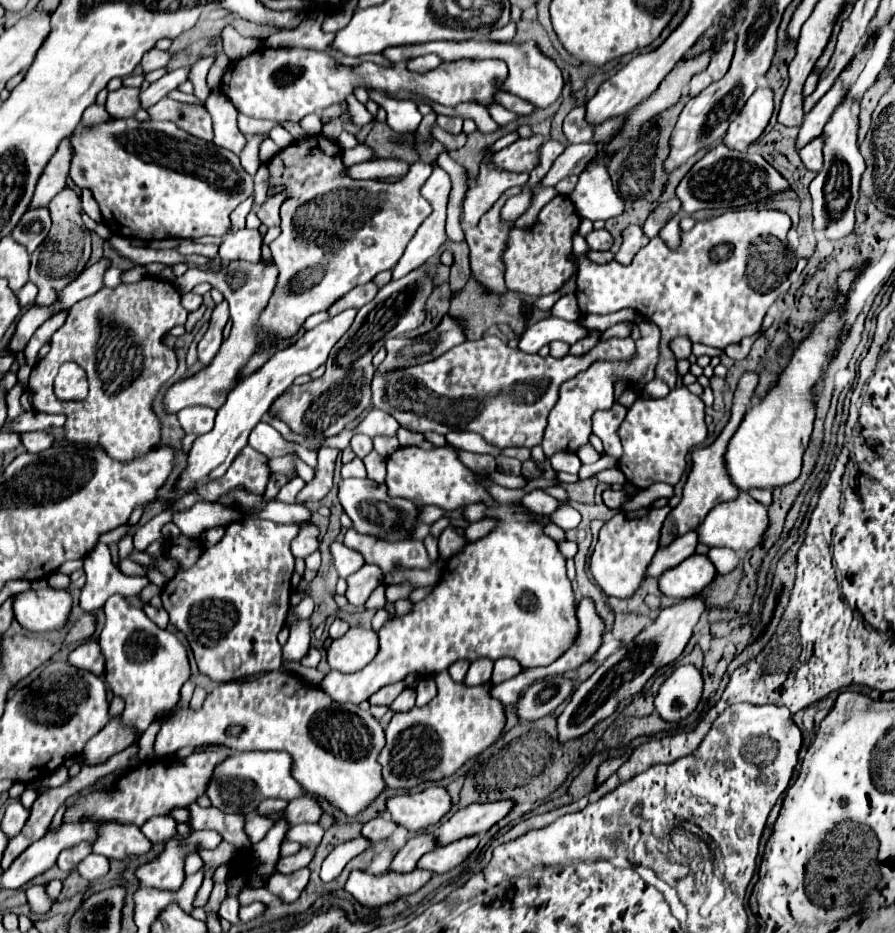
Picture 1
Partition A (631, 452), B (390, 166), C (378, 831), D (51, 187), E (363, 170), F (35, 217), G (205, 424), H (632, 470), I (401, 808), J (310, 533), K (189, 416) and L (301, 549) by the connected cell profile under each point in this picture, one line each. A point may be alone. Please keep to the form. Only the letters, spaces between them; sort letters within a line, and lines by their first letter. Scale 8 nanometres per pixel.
A H
B E
C
D
F
G K
I
J L

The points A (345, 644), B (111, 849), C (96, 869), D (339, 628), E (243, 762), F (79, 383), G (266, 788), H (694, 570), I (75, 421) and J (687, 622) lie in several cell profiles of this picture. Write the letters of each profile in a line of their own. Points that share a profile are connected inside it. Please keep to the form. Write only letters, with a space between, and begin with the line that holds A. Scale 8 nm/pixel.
A
B
C
D
E G
F
H
I
J

